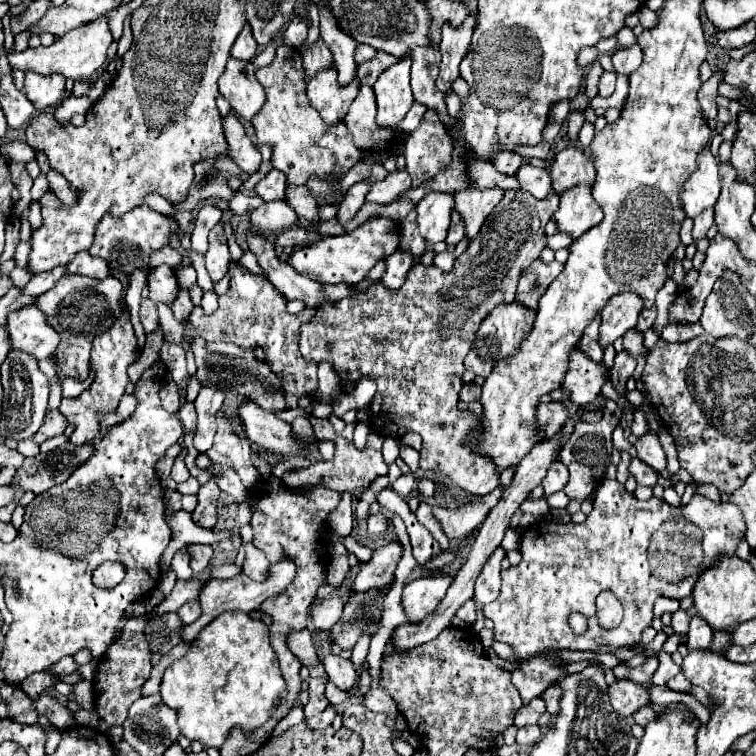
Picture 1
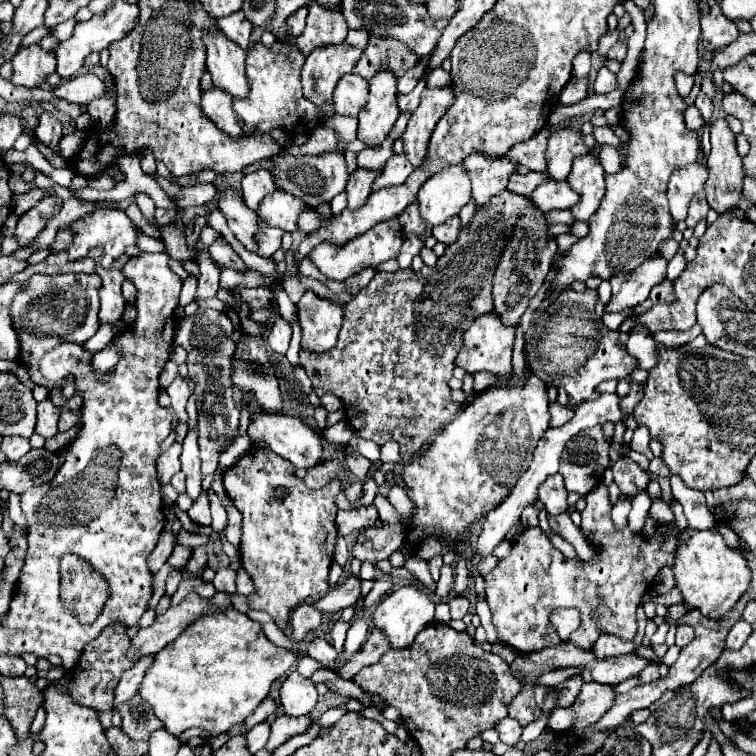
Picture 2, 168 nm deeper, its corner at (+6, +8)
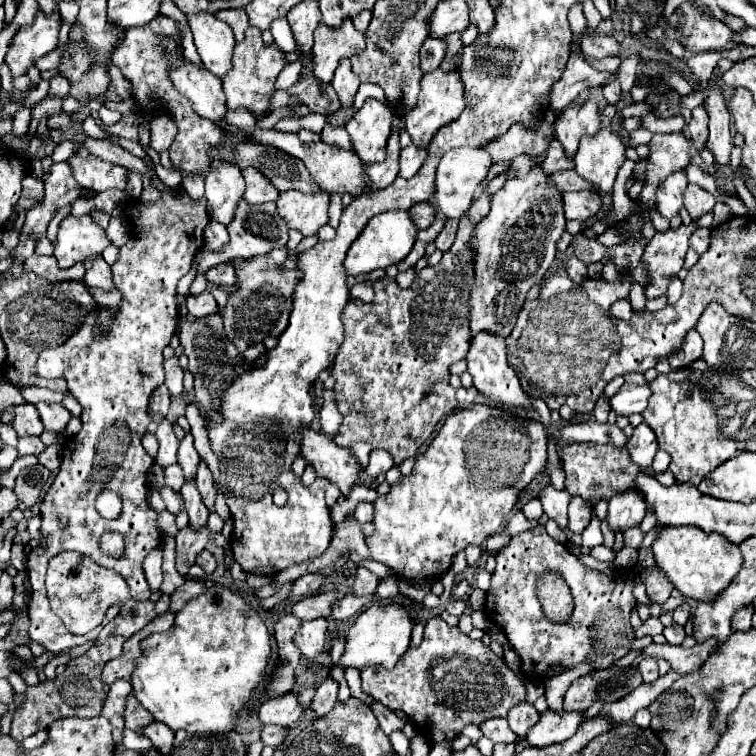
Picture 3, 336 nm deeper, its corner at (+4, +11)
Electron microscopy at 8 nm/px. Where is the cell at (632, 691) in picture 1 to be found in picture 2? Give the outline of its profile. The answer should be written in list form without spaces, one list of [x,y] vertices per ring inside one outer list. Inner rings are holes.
[[[597,681],[585,683],[573,707],[567,707],[567,709],[557,707],[555,711],[551,711],[551,717],[545,729],[551,735],[585,729],[587,725],[597,723],[605,715],[605,711],[613,705],[613,699],[615,695],[611,685],[601,685]]]

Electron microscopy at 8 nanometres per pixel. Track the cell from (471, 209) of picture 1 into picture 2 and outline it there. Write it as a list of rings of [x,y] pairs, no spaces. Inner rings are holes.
[[[471,153],[463,163],[473,183],[473,199],[477,207],[485,205],[491,195],[499,195],[501,191],[505,191],[507,179],[511,173],[515,173],[517,167],[517,163],[507,159],[507,155],[487,159],[485,155]]]

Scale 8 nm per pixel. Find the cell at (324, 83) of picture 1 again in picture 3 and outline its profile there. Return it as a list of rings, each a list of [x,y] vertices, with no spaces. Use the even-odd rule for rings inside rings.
[[[345,20],[341,28],[325,28],[323,24],[315,30],[313,44],[313,74],[321,82],[331,82],[333,72],[343,58],[351,58],[365,48],[365,36],[353,28],[351,20]]]

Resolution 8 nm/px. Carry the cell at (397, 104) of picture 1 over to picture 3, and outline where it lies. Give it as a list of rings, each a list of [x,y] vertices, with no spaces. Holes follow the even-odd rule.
[[[367,98],[363,108],[359,108],[345,124],[355,154],[363,162],[373,164],[385,160],[385,144],[391,132],[391,116],[393,110],[389,104],[377,102],[375,98]]]

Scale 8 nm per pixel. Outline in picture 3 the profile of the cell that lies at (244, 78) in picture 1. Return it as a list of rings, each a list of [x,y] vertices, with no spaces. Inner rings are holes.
[[[189,14],[187,24],[205,68],[223,78],[233,68],[231,60],[237,44],[229,24],[217,20],[213,14]]]

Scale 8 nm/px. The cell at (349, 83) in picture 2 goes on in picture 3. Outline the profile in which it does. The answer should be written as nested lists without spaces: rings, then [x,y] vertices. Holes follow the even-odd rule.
[[[341,60],[331,86],[335,88],[339,100],[343,106],[353,106],[353,98],[357,94],[359,88],[359,78],[351,72],[351,62],[349,60]]]

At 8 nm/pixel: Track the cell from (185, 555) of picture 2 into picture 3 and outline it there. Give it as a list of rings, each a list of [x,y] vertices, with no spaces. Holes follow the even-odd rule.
[[[191,526],[179,530],[175,536],[177,542],[177,570],[179,574],[187,574],[189,568],[195,564],[197,554],[205,548],[209,540],[209,526],[203,526],[199,530],[193,530]]]

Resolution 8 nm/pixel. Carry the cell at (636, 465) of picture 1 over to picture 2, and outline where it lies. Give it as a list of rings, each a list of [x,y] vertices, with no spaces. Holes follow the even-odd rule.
[[[619,457],[615,461],[615,465],[611,467],[613,471],[613,479],[617,483],[617,487],[621,489],[621,495],[627,499],[633,499],[637,493],[641,493],[647,483],[649,483],[649,475],[647,471],[643,471],[633,459],[629,457]]]

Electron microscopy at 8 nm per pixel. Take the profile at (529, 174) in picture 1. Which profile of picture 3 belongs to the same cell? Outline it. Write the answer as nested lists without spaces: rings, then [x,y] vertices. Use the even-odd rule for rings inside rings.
[[[563,192],[561,196],[563,202],[563,210],[567,220],[577,218],[577,220],[587,220],[591,216],[595,216],[597,212],[601,212],[603,200],[599,196],[593,196],[593,192]]]

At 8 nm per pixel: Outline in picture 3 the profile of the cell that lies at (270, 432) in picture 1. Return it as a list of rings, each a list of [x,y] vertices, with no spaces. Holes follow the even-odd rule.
[[[299,428],[301,434],[301,444],[299,444],[299,454],[307,460],[317,470],[317,476],[329,478],[333,484],[339,486],[341,494],[349,496],[349,488],[359,480],[361,468],[353,460],[351,452],[345,448],[337,448],[333,440],[317,432],[313,428]]]

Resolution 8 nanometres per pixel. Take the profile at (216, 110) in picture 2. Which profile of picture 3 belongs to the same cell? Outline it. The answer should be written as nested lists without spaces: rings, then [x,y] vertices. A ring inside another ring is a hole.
[[[165,42],[167,54],[171,58],[171,72],[169,78],[177,92],[181,92],[191,104],[193,110],[209,118],[213,122],[221,122],[227,116],[227,104],[225,104],[225,92],[221,78],[213,76],[203,66],[193,66],[187,60],[179,60],[175,54],[175,44]]]

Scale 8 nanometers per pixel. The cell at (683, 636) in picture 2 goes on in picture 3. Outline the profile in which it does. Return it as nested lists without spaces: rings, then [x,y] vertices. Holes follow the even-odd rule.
[[[671,624],[671,626],[667,626],[665,630],[663,630],[663,636],[667,638],[667,642],[669,644],[675,644],[675,646],[679,646],[683,640],[685,640],[685,628],[683,626],[679,626],[679,624]]]

